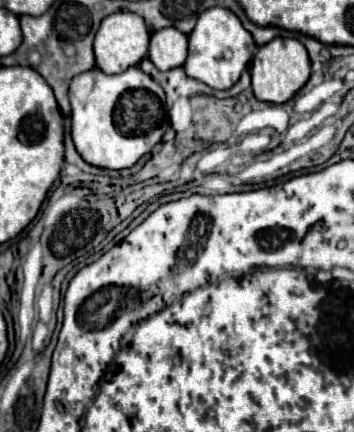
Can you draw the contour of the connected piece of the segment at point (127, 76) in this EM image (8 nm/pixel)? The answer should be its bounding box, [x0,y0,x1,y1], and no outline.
[69,67,169,169]

